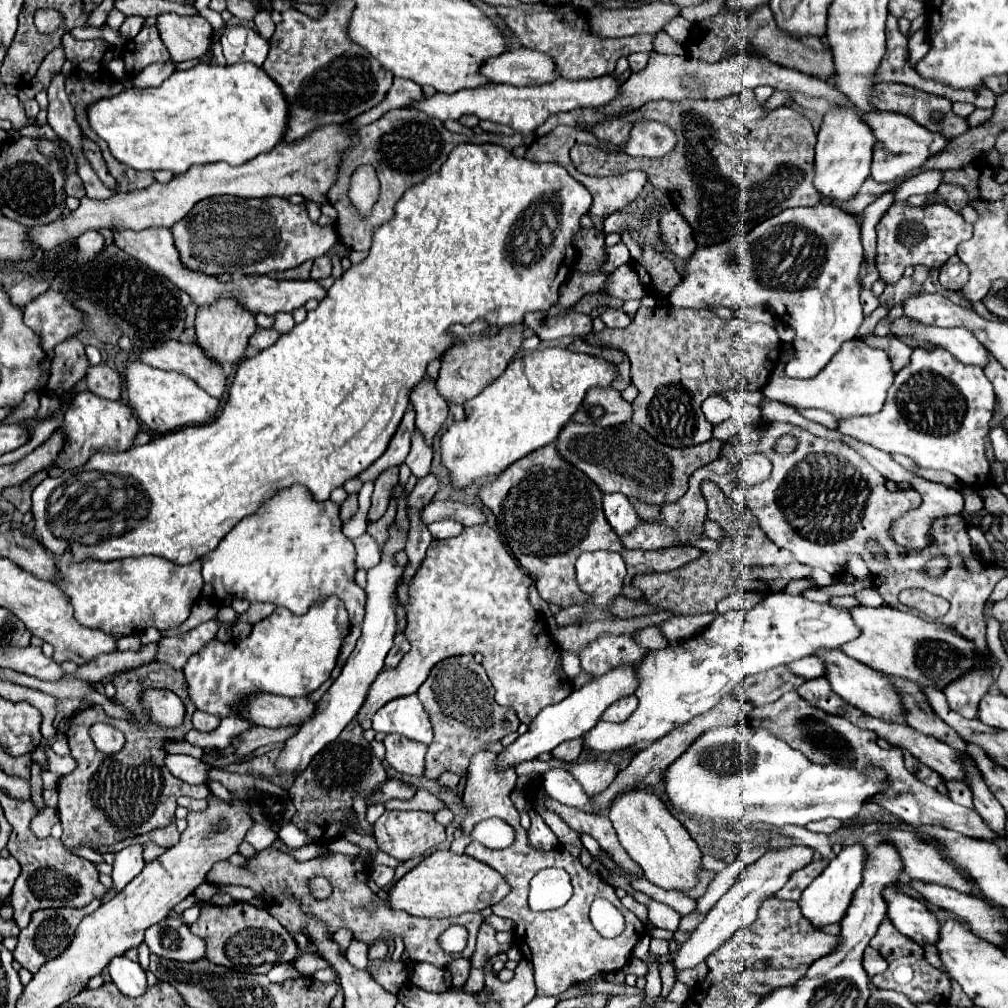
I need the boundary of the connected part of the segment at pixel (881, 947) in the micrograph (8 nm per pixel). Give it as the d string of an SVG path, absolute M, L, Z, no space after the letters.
M885 919L883 925L879 925L879 931L871 939L871 947L875 951L881 951L881 955L889 963L889 969L885 973L871 977L871 983L875 987L879 987L879 989L895 989L895 991L907 995L913 1003L931 1001L931 1003L937 1003L937 1005L945 1005L949 1001L949 995L951 995L949 977L945 973L941 973L939 969L931 967L923 957L923 947L915 945L915 941L911 941L909 937L899 933L889 919Z

